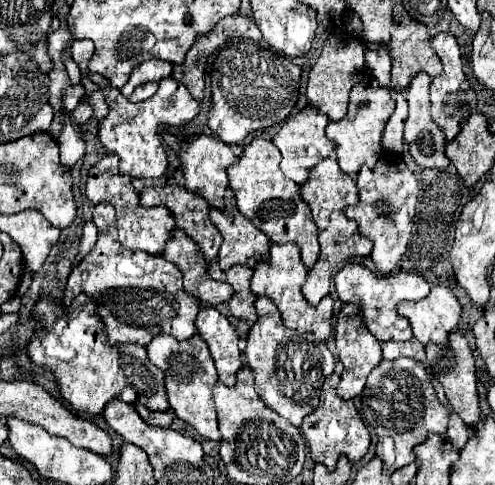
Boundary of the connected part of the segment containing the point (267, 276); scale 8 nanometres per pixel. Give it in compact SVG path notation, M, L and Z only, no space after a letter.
M272 243L270 245L270 253L268 253L268 259L266 261L260 261L254 269L254 277L252 277L252 291L256 295L266 295L270 297L280 315L282 315L282 321L286 327L290 329L296 329L300 333L312 333L318 341L326 341L332 333L332 307L334 307L334 301L330 295L326 295L316 307L310 305L300 287L306 279L306 273L308 269L304 267L302 259L300 259L300 249L296 243Z

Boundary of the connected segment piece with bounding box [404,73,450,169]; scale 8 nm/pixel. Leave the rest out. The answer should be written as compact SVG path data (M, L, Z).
M426 73L416 75L408 85L408 119L404 127L404 139L410 147L414 161L428 169L444 169L450 161L444 153L444 131L436 127L430 117L428 99L430 79Z

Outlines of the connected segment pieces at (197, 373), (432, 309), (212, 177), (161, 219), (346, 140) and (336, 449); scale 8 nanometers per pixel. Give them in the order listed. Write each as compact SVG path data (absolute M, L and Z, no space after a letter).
M194 333L186 341L176 341L172 339L172 335L156 335L156 339L152 339L146 351L148 351L148 359L166 375L166 391L168 391L170 409L182 421L190 423L202 437L218 443L220 431L218 431L218 421L216 421L216 411L214 411L214 401L212 401L212 387L216 385L218 375L216 375L216 367L204 339L198 333Z
M434 285L430 295L422 301L402 301L398 303L398 313L406 317L412 325L414 337L422 343L446 343L448 333L456 329L460 321L460 301L454 297L452 289L444 285Z
M164 131L164 141L166 145L176 151L180 165L182 165L182 173L186 179L186 189L188 191L196 191L198 195L202 195L212 207L224 209L224 191L226 191L226 169L238 159L232 151L230 145L226 145L222 139L218 137L208 137L208 135L192 135L192 137L176 137L174 133L166 133Z
M104 155L90 171L86 181L86 197L96 205L100 201L110 203L116 209L118 215L118 229L120 229L120 243L126 249L140 249L150 255L158 255L164 249L164 243L168 235L176 229L176 223L172 219L172 213L166 207L142 207L138 201L138 193L132 187L130 177L120 175L118 171L118 157L116 155Z
M372 77L362 79L350 89L350 105L348 105L346 117L342 117L340 121L330 121L326 127L326 135L336 145L338 165L344 173L356 175L362 165L368 165L368 167L376 165L378 155L382 155L380 137L384 131L384 123L388 121L388 115L392 115L394 107L396 105L394 105L394 99L390 97L390 91L380 87Z
M332 373L324 381L318 407L310 415L306 415L304 423L302 423L302 433L310 445L312 459L316 463L324 463L328 469L336 467L336 459L340 455L346 455L350 459L350 463L356 463L358 459L362 459L366 455L366 451L370 447L370 433L368 433L366 425L362 423L354 403L336 395L338 381L340 381L340 377L336 373Z

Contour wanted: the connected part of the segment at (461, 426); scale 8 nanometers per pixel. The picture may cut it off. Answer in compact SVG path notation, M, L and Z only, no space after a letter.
M450 411L450 423L448 423L448 433L446 433L450 439L452 439L452 445L456 449L462 449L464 441L468 441L468 433L466 433L466 423L456 417L456 413Z

